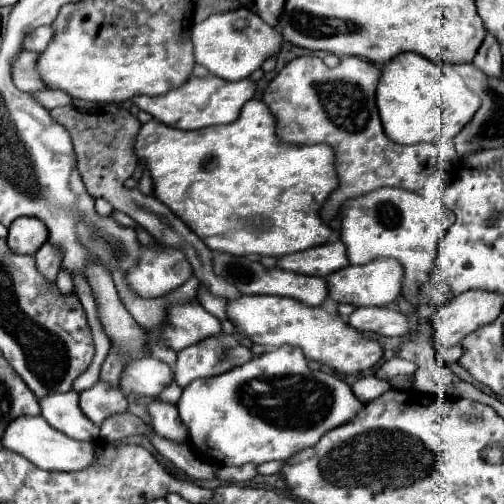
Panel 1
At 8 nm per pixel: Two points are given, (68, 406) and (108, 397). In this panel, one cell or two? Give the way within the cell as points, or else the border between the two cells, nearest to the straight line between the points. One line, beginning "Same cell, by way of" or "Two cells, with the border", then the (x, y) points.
Two cells, with the border (79, 394), (79, 405), (82, 412), (88, 417), (90, 422), (100, 427)

